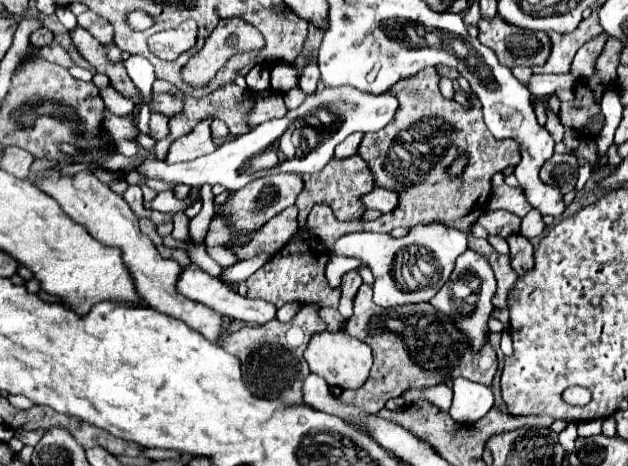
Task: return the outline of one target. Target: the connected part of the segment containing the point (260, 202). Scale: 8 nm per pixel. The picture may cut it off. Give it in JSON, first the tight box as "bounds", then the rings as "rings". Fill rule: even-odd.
{"bounds":[205,173,303,247],"rings":[[[283,173],[283,175],[275,175],[275,177],[261,177],[253,183],[249,183],[247,187],[235,191],[229,199],[229,203],[225,203],[221,207],[223,211],[223,221],[219,225],[219,217],[215,217],[209,225],[209,233],[205,237],[205,245],[213,247],[213,245],[225,245],[229,241],[229,229],[239,229],[239,231],[255,231],[259,229],[263,223],[267,223],[271,217],[275,217],[279,211],[283,211],[285,207],[291,207],[297,199],[297,195],[303,189],[303,179],[297,173]]]}

